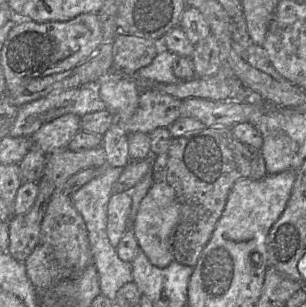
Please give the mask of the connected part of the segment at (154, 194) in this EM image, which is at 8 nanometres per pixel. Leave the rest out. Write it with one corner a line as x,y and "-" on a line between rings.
157,182
152,185
140,203
136,218
132,224
132,232
142,250
152,265
165,268
173,258
173,239
180,217
180,205
175,190
166,182

